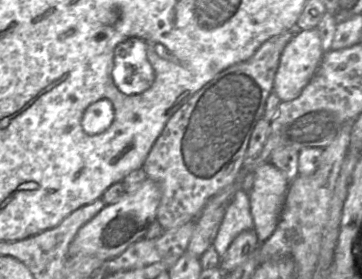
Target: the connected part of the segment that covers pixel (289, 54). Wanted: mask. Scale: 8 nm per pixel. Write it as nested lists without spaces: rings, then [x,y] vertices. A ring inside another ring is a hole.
[[[297,30],[284,48],[274,79],[274,91],[281,101],[296,99],[316,73],[324,55],[318,30]]]

